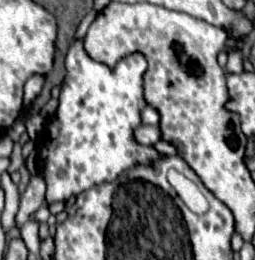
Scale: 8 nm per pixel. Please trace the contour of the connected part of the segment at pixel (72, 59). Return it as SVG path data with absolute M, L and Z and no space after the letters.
M84 38L74 40L66 54L66 78L60 88L58 108L54 116L48 120L44 132L36 142L38 150L38 174L46 182L46 202L66 202L80 192L102 184L112 182L122 172L134 166L150 166L162 158L162 154L154 146L144 146L136 140L134 132L142 124L142 108L144 108L144 72L148 68L146 56L142 52L132 52L110 70L106 64L92 60L84 50Z

